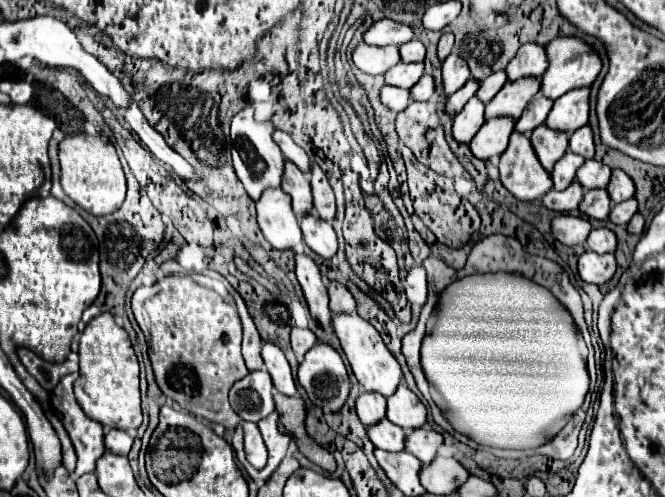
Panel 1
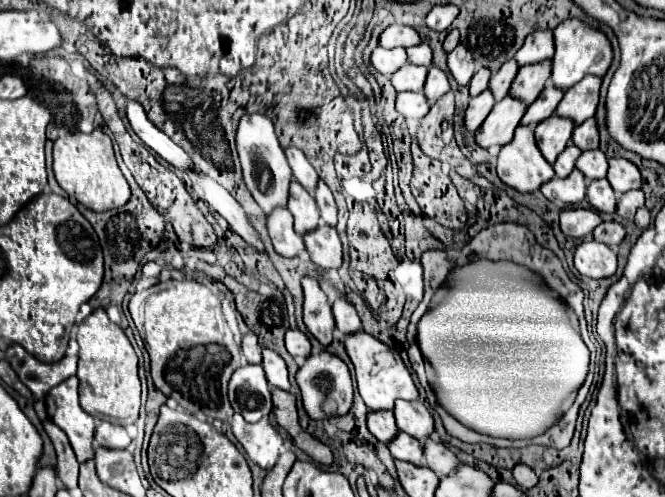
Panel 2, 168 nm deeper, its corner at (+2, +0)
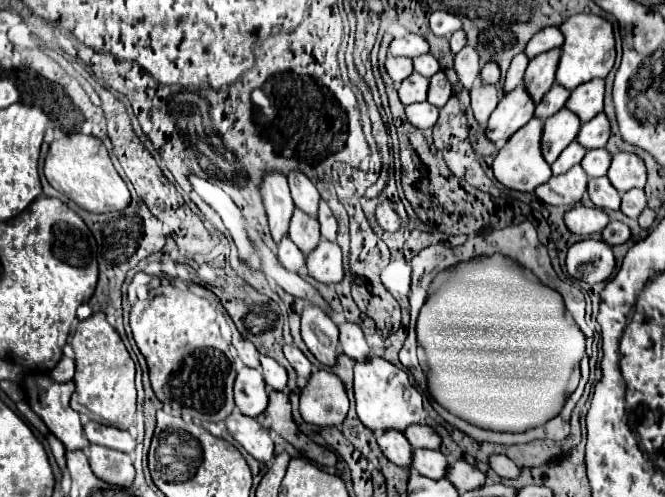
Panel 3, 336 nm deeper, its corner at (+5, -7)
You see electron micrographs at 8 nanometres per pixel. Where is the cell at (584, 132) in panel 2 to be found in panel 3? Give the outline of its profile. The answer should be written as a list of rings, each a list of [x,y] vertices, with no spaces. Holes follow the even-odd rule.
[[[599,113],[589,123],[581,125],[579,135],[577,135],[577,143],[583,145],[585,149],[605,147],[607,139],[609,139],[609,121],[607,121],[605,113]]]

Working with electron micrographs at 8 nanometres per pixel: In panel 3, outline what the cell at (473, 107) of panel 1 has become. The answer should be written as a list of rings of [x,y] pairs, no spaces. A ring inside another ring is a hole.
[[[479,81],[473,83],[471,87],[471,109],[477,119],[477,123],[485,125],[489,121],[489,115],[497,107],[499,97],[497,97],[497,85],[483,85]]]

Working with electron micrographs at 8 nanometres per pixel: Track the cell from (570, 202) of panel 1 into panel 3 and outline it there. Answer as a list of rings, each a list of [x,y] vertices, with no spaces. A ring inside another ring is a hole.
[[[575,165],[567,173],[551,177],[547,183],[539,185],[535,189],[535,195],[549,205],[573,207],[581,201],[585,191],[587,191],[587,175],[581,169],[581,165]]]

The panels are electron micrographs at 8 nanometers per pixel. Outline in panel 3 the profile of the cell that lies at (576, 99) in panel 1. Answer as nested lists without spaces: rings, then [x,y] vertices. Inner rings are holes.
[[[603,79],[583,83],[571,91],[571,97],[567,99],[565,107],[569,111],[573,111],[581,119],[581,123],[587,123],[597,113],[603,111],[603,93],[605,93],[605,81]]]

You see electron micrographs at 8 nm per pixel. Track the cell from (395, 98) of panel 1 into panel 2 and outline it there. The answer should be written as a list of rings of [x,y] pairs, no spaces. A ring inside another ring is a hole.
[[[400,92],[396,110],[404,118],[424,118],[430,112],[430,102],[426,100],[424,92]]]

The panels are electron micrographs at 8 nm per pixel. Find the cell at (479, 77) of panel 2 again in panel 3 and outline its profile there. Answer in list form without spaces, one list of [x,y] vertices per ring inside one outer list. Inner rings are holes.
[[[487,63],[483,69],[481,69],[481,83],[487,83],[487,85],[495,85],[499,83],[499,67],[497,63]]]

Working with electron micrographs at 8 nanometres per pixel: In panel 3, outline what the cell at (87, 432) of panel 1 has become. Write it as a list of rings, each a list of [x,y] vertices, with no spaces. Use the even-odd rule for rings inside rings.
[[[31,371],[27,375],[27,381],[25,381],[25,399],[31,405],[31,409],[45,421],[49,431],[57,439],[63,441],[67,451],[85,451],[89,447],[89,441],[87,441],[85,433],[83,433],[81,417],[69,405],[69,399],[71,399],[73,391],[75,391],[73,381],[69,381],[69,383],[53,383],[45,373],[39,373],[39,371]]]

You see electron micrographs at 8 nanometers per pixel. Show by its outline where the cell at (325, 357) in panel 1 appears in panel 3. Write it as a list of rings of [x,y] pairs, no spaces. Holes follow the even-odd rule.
[[[317,371],[301,389],[301,417],[319,427],[341,425],[349,411],[349,397],[343,381],[331,371]]]

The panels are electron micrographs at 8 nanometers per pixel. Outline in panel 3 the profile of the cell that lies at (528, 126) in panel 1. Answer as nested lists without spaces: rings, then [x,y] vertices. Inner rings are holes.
[[[555,83],[555,85],[547,91],[547,95],[541,99],[541,103],[535,107],[535,117],[541,119],[541,121],[549,119],[551,115],[555,115],[557,111],[561,111],[561,109],[565,107],[565,101],[567,101],[567,99],[569,99],[569,91]]]

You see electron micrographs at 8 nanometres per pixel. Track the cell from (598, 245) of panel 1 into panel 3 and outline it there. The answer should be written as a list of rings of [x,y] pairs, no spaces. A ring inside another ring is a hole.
[[[611,221],[611,223],[603,229],[603,233],[601,233],[601,239],[603,239],[607,245],[611,245],[611,247],[625,243],[629,237],[631,237],[631,231],[629,231],[629,227],[627,227],[625,223],[621,223],[621,221]]]

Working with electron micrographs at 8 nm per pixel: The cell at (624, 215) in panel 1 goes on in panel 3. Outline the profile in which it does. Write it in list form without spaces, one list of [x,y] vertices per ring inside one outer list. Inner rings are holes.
[[[631,189],[621,197],[621,213],[631,219],[637,219],[645,207],[647,207],[647,199],[643,189]]]

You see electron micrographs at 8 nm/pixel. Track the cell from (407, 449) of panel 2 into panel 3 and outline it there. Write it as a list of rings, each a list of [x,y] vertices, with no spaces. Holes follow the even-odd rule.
[[[413,449],[413,459],[411,471],[421,473],[429,479],[441,479],[447,471],[447,459],[441,451],[431,451],[431,449]]]

